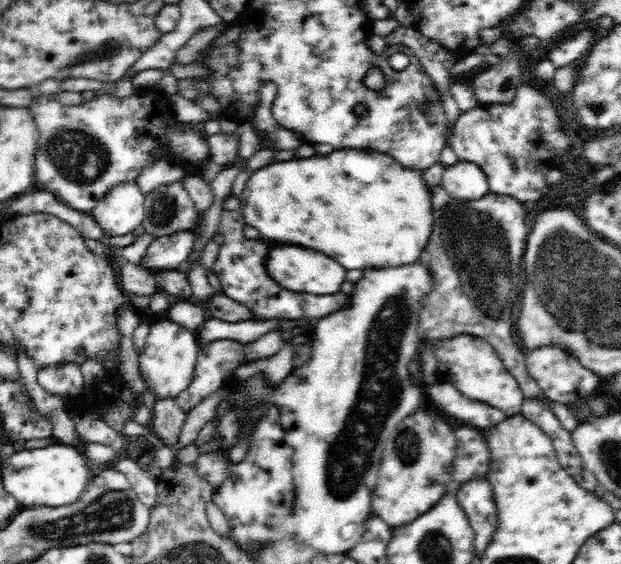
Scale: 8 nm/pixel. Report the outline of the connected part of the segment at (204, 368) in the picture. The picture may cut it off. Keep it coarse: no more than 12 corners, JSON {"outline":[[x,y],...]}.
{"outline":[[243,343],[200,348],[191,382],[174,398],[193,410],[244,363]]}

